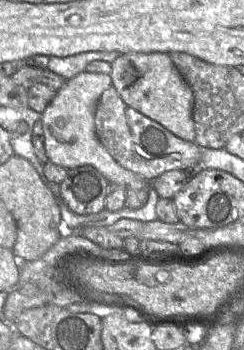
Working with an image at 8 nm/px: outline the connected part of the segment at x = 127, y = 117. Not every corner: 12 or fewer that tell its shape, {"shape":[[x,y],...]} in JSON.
{"shape":[[106,89],[96,134],[125,169],[153,181],[199,163],[200,146]]}

